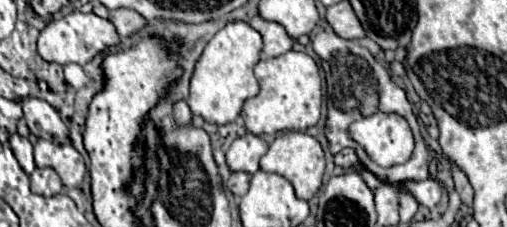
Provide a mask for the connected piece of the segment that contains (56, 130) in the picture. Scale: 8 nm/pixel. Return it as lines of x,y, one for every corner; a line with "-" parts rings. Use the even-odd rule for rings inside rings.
23,99
21,107
33,135
59,143
65,143
69,139
69,127
65,125
57,109
53,109
47,101

